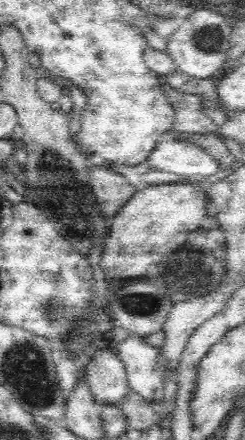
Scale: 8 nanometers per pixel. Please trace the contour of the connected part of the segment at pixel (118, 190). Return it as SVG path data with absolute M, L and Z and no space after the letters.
M95 165L88 169L90 188L98 203L98 208L107 219L114 217L133 197L137 188L125 176L116 173L106 165Z

